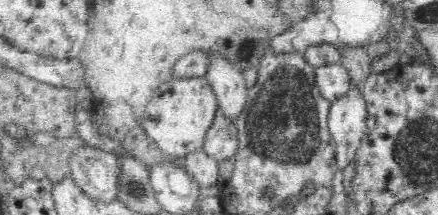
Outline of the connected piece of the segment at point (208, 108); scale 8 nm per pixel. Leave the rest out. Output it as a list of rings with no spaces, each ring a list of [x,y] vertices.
[[[205,76],[170,77],[157,87],[146,107],[140,126],[145,131],[144,142],[166,151],[172,157],[184,157],[200,150],[218,108],[218,101]]]

